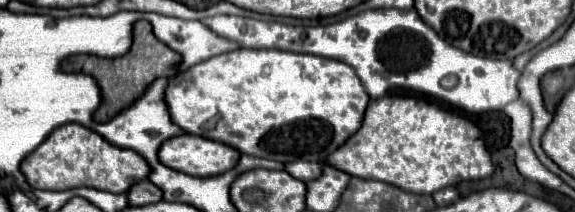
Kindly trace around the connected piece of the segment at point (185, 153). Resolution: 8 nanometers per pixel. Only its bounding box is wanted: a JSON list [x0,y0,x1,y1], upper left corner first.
[159,134,241,176]

